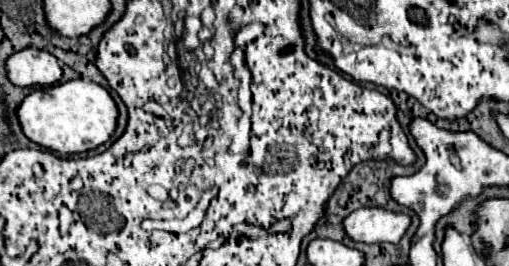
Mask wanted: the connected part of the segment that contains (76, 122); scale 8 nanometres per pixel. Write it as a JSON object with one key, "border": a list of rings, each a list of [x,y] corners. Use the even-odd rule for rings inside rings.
{"border":[[[69,80],[29,94],[17,110],[23,132],[35,144],[59,152],[63,156],[81,154],[105,144],[115,128],[119,108],[111,94],[91,80]]]}

